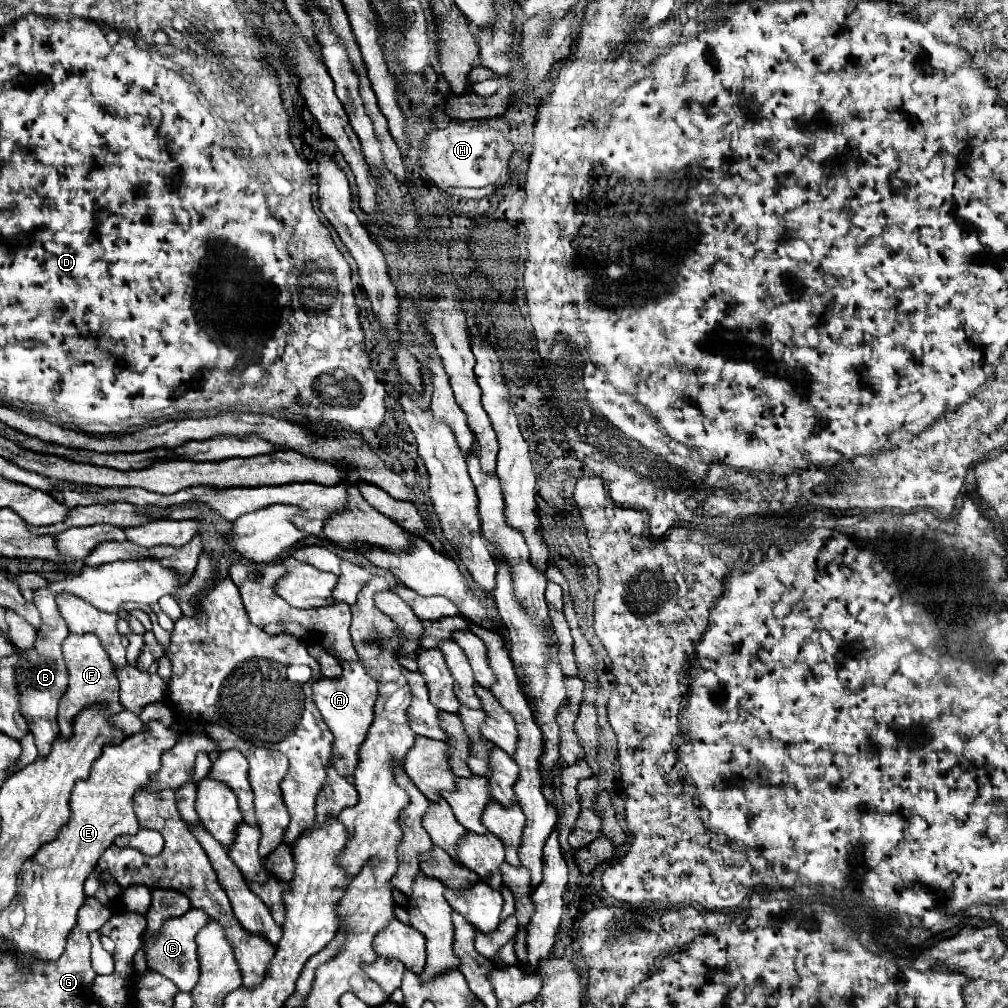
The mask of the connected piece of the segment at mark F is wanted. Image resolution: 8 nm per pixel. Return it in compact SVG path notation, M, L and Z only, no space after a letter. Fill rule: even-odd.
M92 633L68 635L64 639L62 649L64 649L64 659L70 671L70 685L68 685L68 691L60 699L58 723L60 723L60 735L70 737L70 721L74 721L74 717L82 709L86 709L86 705L96 705L96 703L108 705L111 714L119 713L124 708L119 701L119 683L114 675L114 665L108 659L108 653L104 651L96 635Z

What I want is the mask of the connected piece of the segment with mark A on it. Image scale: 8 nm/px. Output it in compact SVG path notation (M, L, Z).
M344 661L340 679L320 679L312 685L312 701L316 703L324 723L334 735L332 765L346 781L354 783L354 765L358 765L358 745L366 739L366 733L374 721L374 703L378 697L378 683L368 675L360 661Z

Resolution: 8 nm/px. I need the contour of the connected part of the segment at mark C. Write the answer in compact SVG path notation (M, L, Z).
M190 909L182 917L166 919L162 929L148 939L144 945L148 969L156 971L170 979L180 991L190 992L199 980L200 965L197 953L196 933L210 921L210 915L202 913L202 909Z

